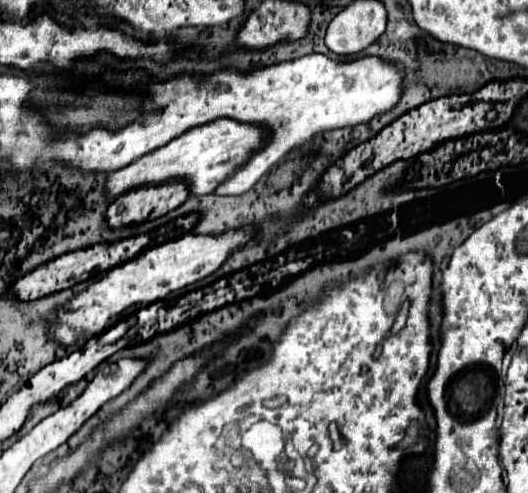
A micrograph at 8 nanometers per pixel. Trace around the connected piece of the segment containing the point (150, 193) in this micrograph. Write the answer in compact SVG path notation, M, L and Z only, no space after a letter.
M166 183L158 187L140 187L128 191L110 203L106 211L106 225L116 231L130 223L144 223L166 215L168 211L182 205L188 197L184 183Z

